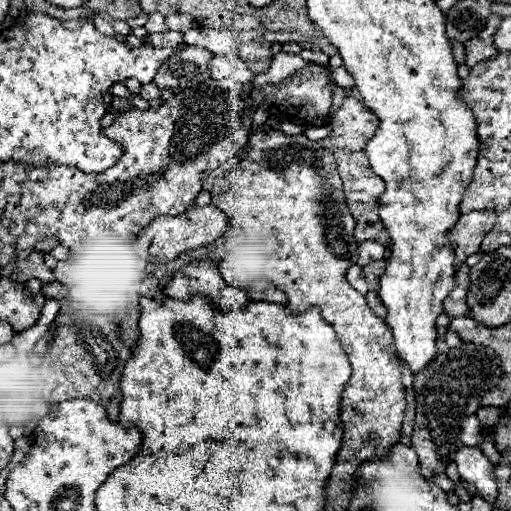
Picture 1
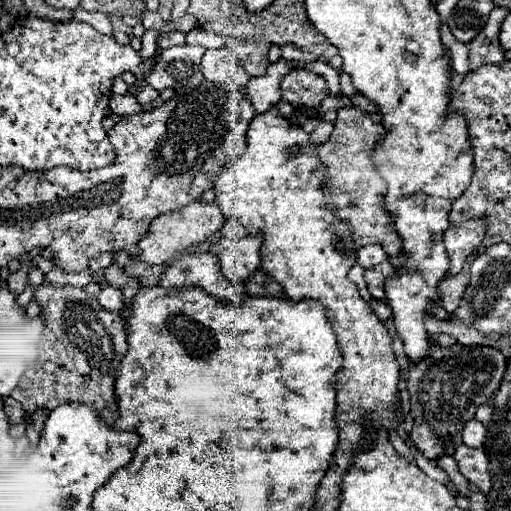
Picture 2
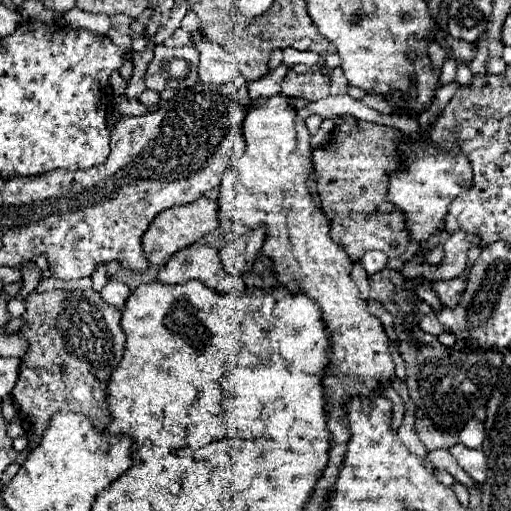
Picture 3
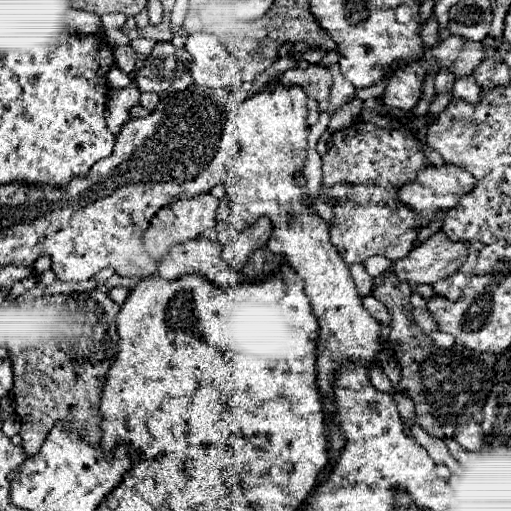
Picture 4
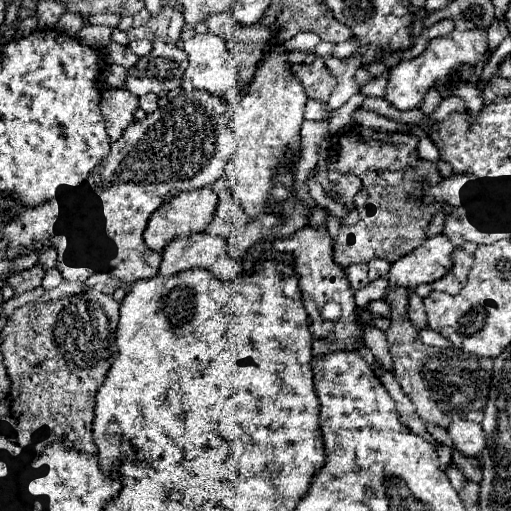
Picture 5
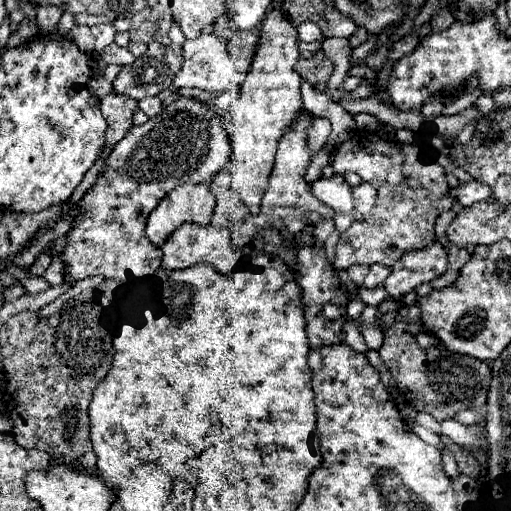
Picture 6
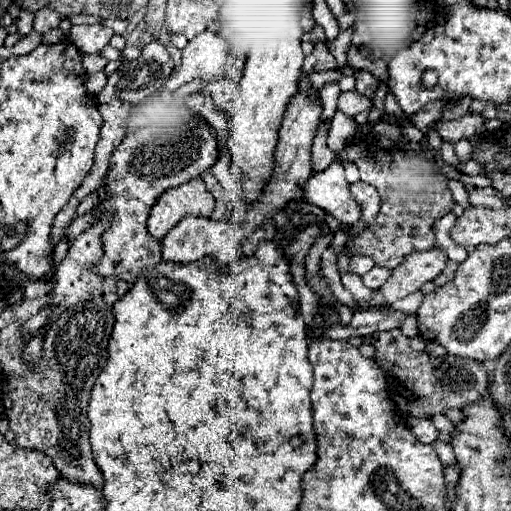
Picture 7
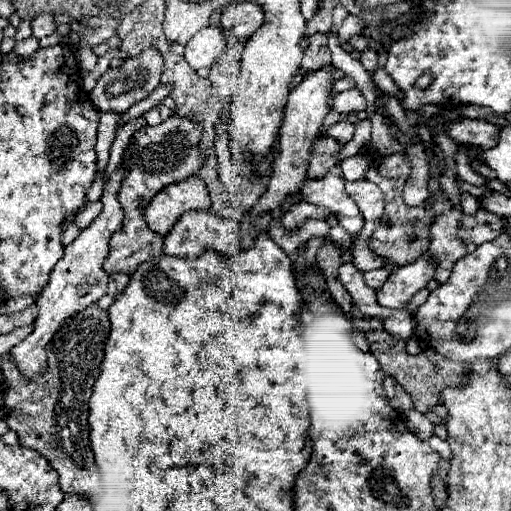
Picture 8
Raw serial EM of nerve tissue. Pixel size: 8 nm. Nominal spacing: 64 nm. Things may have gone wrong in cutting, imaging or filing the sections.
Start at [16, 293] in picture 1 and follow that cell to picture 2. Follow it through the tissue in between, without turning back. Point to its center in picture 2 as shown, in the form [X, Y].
[1, 305]

